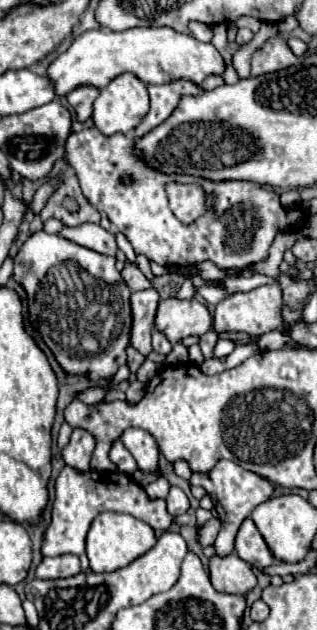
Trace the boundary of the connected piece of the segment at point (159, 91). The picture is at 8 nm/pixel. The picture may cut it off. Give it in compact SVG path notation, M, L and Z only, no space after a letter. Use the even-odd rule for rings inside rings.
M175 80L167 82L163 86L147 86L149 98L151 98L151 108L147 116L141 120L141 124L135 128L135 138L141 138L147 134L151 128L159 126L163 120L171 116L171 112L177 108L181 96L197 96L199 88L197 84L191 84L189 80Z

